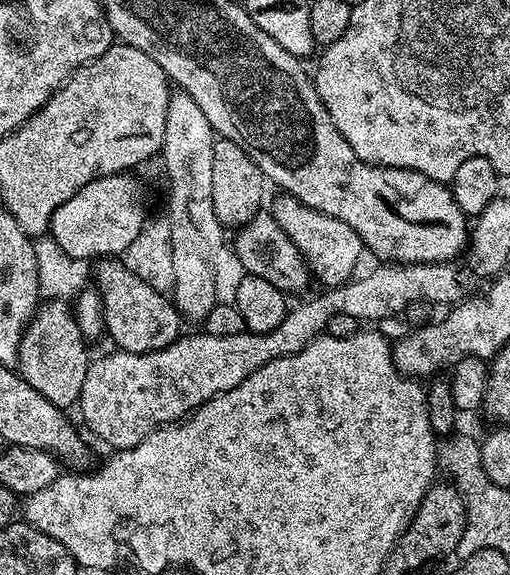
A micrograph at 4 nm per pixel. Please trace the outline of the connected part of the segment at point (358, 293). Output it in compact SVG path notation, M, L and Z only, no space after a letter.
M382 263L371 271L367 277L361 277L361 275L355 276L353 279L346 282L344 285L335 285L333 287L326 287L321 290L322 294L319 297L314 297L311 301L306 301L303 305L287 308L286 317L280 323L280 327L276 327L276 331L268 331L267 333L252 333L244 332L240 335L208 335L205 331L198 331L198 333L187 332L185 335L179 336L178 340L172 342L167 349L161 349L160 351L152 351L151 353L124 353L121 351L113 351L107 357L91 360L90 366L88 367L88 375L84 375L84 387L80 391L78 396L78 403L76 406L77 412L82 412L82 417L86 420L86 425L103 441L106 445L111 445L111 450L117 451L119 449L127 449L128 447L136 447L136 443L140 443L149 437L150 434L161 429L162 426L171 423L177 423L182 420L183 417L188 413L194 412L195 409L200 408L206 401L210 401L216 395L220 395L224 391L232 391L232 387L240 387L240 383L244 383L244 379L248 379L248 375L252 375L260 367L264 367L264 363L268 363L272 359L277 357L287 357L293 353L301 351L305 345L312 343L316 338L323 336L324 330L327 328L329 321L334 315L350 315L353 319L359 323L374 323L370 321L382 321L385 317L394 317L397 313L405 311L409 305L414 305L417 301L435 301L438 305L446 305L445 307L453 306L455 303L463 300L464 294L462 294L462 277L458 274L457 264L454 263L439 263L436 265L399 265L397 263Z

